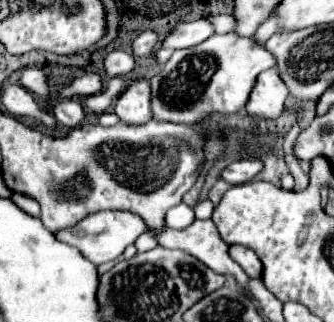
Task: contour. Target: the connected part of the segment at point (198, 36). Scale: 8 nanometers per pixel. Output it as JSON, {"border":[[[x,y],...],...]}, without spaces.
{"border":[[[205,19],[191,21],[191,23],[179,23],[161,41],[161,49],[187,49],[193,45],[199,45],[211,35],[213,35],[213,27]]]}

